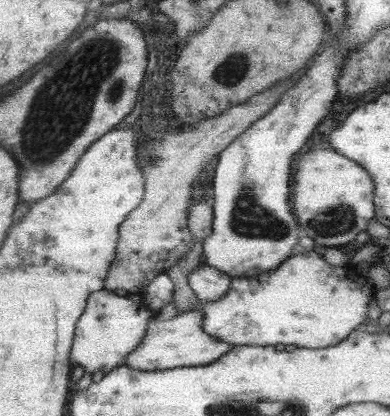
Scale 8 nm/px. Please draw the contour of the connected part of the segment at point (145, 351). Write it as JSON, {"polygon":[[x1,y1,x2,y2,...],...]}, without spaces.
{"polygon":[[197,310,179,313,165,321,152,318,144,341,128,356,125,365,137,370,167,370,184,366,208,365,224,356,231,344,214,340,202,329,202,320,204,316]]}

